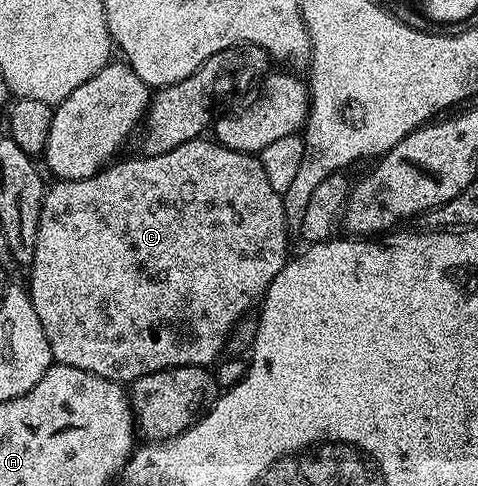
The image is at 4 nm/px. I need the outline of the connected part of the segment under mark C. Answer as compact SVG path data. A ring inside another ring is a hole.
M201 136L186 144L178 144L178 148L158 156L135 156L125 162L117 161L91 174L89 178L73 182L60 180L55 183L57 186L47 187L30 265L32 279L27 279L26 285L32 296L34 312L38 312L38 320L42 320L42 332L46 332L46 340L50 340L50 352L59 365L82 368L121 384L131 384L135 378L175 366L211 367L225 353L229 339L241 325L240 317L263 299L268 285L288 261L290 227L284 211L284 199L281 194L274 192L259 157L231 150L215 140L207 142L206 139Z

